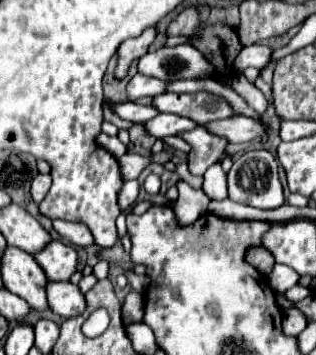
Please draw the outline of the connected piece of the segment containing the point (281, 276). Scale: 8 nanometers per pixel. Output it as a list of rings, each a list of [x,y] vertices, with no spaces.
[[[275,265],[273,271],[267,275],[267,283],[269,287],[275,291],[275,293],[283,293],[287,291],[289,287],[293,287],[297,283],[297,279],[300,279],[300,275],[295,273],[291,267],[287,265]]]

